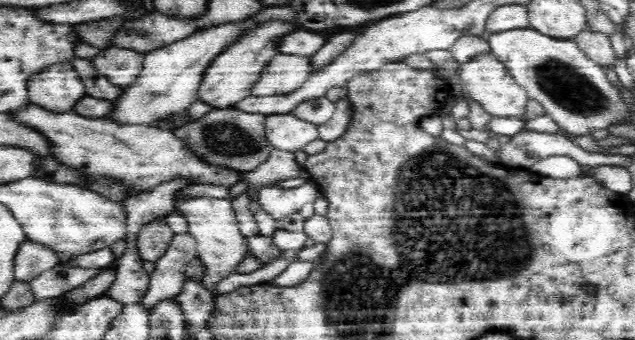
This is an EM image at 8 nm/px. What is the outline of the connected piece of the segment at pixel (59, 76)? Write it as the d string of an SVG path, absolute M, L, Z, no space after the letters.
M71 62L56 64L35 73L28 79L27 91L31 104L46 108L52 113L74 112L76 104L87 96L87 87L84 86L82 78L76 73Z

